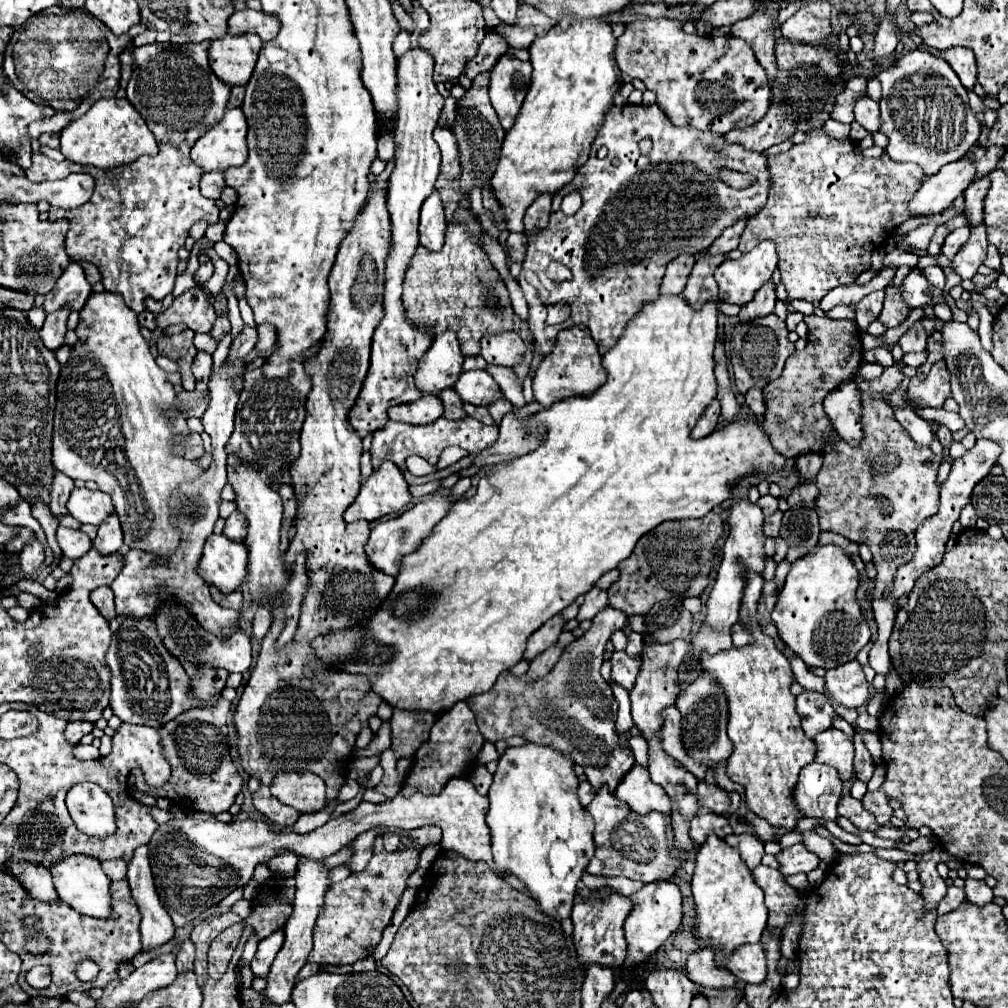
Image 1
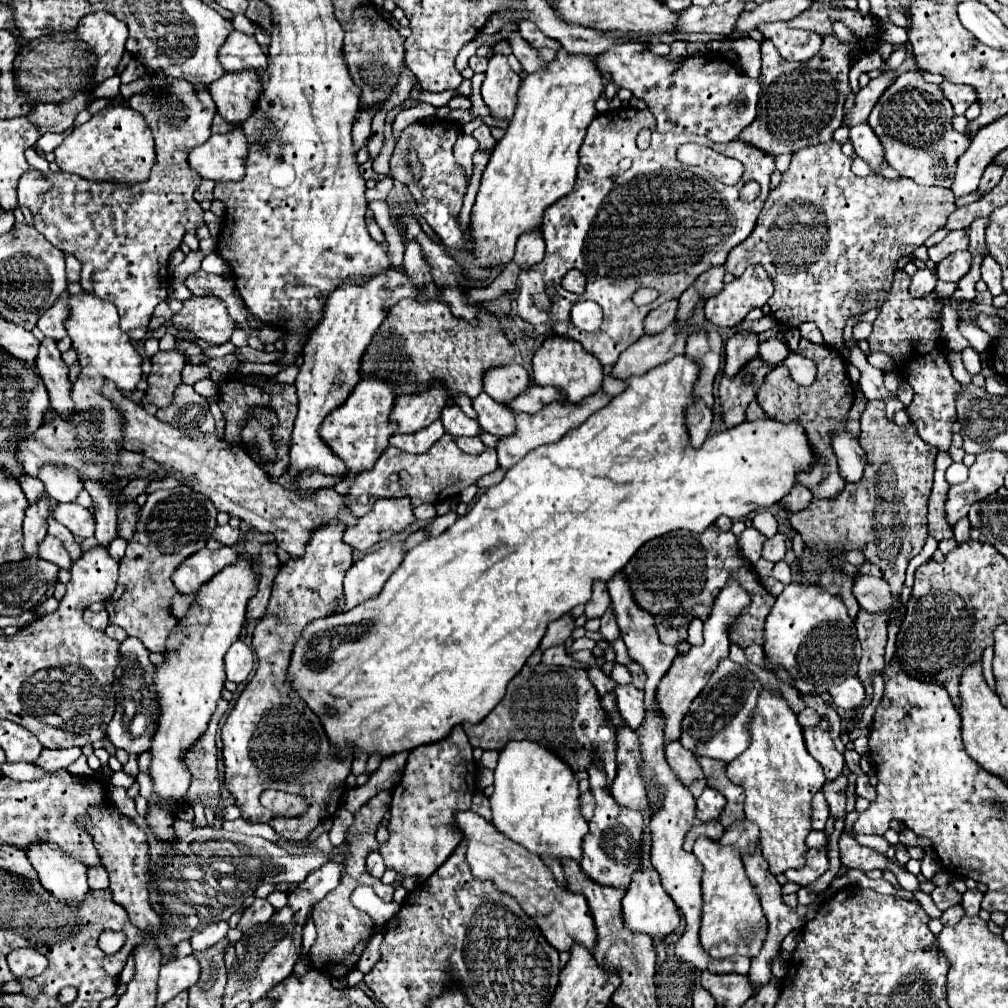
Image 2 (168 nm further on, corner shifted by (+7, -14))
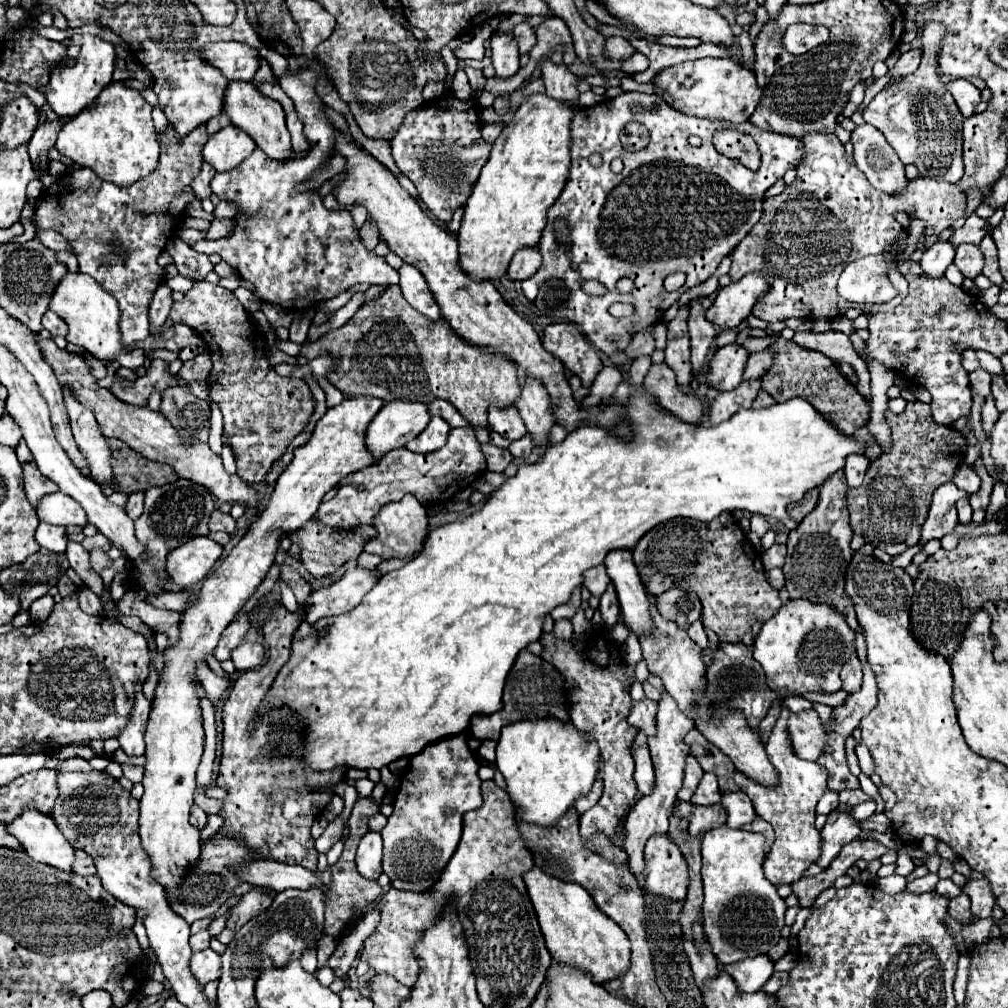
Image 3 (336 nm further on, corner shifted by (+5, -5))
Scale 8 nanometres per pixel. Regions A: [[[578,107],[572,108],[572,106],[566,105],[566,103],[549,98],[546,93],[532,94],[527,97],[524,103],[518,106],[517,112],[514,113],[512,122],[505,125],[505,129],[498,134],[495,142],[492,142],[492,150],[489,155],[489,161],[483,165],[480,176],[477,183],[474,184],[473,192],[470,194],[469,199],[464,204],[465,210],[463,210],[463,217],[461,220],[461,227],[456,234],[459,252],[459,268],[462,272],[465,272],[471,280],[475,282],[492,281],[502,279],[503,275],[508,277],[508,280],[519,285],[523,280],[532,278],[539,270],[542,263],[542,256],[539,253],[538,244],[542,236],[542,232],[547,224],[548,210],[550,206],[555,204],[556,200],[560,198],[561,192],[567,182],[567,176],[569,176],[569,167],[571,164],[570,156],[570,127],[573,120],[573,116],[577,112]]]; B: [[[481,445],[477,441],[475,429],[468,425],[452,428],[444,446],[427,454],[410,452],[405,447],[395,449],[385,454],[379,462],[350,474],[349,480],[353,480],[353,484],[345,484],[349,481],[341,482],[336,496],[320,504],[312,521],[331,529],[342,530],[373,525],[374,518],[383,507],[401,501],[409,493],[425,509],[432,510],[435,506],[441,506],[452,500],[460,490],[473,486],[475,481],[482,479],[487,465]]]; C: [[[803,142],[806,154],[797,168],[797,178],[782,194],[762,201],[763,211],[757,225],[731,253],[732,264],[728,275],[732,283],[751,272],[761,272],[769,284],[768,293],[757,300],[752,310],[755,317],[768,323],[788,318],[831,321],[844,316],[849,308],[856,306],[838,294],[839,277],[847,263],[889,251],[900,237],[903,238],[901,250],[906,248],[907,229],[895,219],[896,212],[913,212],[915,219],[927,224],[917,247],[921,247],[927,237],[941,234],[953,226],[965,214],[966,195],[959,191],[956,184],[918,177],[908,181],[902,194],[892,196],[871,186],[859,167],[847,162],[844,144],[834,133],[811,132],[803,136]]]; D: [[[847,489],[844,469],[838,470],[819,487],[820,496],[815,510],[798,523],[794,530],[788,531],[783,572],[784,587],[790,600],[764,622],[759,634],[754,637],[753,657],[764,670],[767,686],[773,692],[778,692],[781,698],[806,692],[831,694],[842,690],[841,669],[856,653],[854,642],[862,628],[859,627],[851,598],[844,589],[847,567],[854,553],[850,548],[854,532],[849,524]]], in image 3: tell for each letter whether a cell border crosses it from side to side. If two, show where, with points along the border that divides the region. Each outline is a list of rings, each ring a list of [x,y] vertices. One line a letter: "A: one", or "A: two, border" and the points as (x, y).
A: two, border (537, 247), (521, 247), (510, 259), (506, 274)
B: one
C: one
D: two, border (790, 600), (805, 598), (811, 602), (827, 603), (844, 618), (856, 634)

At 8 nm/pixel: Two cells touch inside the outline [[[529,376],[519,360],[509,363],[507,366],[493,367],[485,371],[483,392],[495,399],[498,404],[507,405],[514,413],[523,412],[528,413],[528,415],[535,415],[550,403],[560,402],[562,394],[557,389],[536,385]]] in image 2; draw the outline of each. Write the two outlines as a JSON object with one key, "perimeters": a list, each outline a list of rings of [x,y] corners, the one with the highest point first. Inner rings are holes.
{"perimeters":[[[[519,360],[507,366],[493,367],[485,371],[483,392],[498,404],[507,405],[513,398],[526,391],[531,382],[529,376]]],[[[530,382],[526,391],[520,393],[511,400],[507,406],[514,411],[514,413],[528,413],[528,415],[535,415],[550,403],[560,402],[562,394],[554,387],[541,387]]]]}

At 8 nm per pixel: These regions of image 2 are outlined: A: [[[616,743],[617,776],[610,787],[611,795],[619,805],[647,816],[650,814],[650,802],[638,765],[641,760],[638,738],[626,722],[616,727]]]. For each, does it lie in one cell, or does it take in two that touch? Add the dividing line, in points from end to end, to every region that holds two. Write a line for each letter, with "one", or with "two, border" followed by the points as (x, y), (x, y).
A: one

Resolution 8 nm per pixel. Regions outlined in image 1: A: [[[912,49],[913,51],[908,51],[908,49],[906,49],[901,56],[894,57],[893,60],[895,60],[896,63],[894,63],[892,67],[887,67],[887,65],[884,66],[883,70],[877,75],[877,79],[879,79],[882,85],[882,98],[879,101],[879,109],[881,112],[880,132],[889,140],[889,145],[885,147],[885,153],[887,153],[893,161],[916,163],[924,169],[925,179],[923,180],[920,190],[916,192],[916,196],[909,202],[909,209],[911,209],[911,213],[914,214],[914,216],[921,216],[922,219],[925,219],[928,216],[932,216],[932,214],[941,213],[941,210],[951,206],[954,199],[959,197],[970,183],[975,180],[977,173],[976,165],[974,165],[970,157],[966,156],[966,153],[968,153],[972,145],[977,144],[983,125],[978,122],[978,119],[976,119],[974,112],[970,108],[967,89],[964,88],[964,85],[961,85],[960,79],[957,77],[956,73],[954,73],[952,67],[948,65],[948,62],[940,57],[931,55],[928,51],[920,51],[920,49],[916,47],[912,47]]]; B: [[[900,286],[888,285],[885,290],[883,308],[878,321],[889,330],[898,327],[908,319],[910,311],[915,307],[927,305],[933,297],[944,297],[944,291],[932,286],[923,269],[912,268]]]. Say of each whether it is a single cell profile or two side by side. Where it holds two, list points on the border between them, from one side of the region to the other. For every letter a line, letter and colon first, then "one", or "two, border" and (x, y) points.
A: two, border (965, 156), (952, 162), (947, 162), (934, 174), (925, 179)
B: two, border (901, 287), (900, 292), (903, 299), (913, 307)

